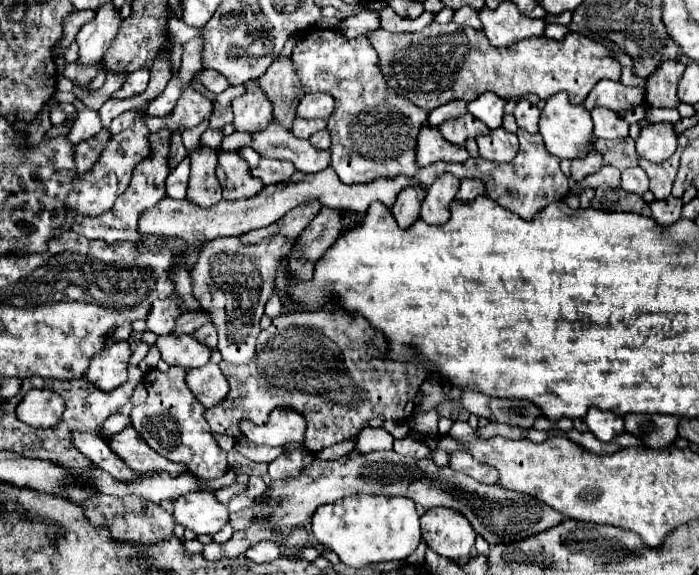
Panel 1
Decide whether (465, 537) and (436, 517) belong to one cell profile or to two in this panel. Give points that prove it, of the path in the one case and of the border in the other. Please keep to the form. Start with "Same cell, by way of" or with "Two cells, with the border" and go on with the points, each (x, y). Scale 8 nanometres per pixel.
Same cell, by way of (451, 528)

